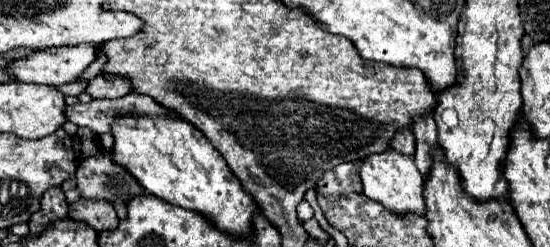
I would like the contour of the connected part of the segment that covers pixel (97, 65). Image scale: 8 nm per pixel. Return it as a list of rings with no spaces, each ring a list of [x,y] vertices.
[[[102,52],[98,53],[98,57],[82,74],[80,74],[80,78],[78,80],[92,80],[92,78],[96,78],[98,76],[98,72],[100,72],[100,68],[104,67],[104,64],[106,64],[106,56],[102,54]]]

